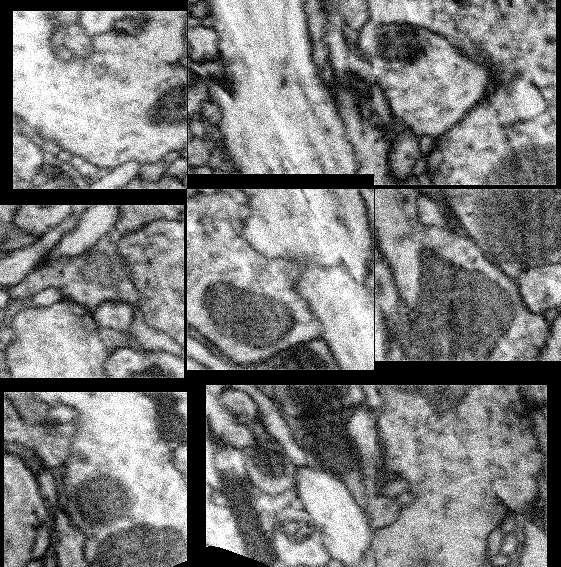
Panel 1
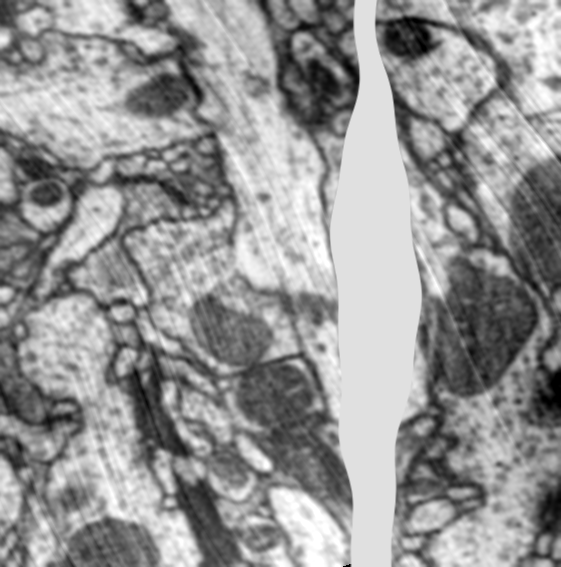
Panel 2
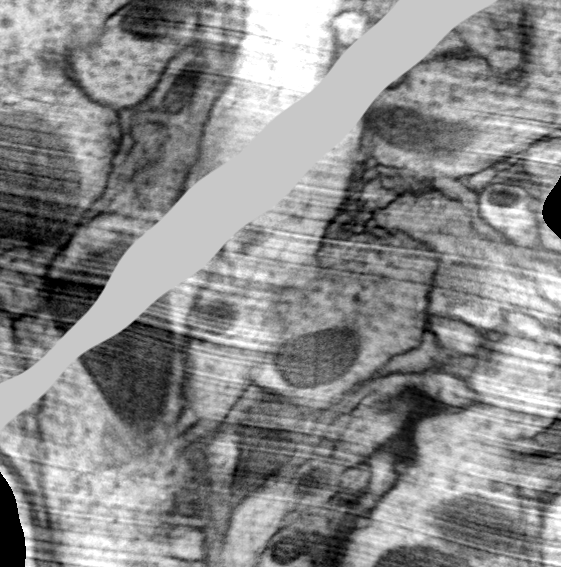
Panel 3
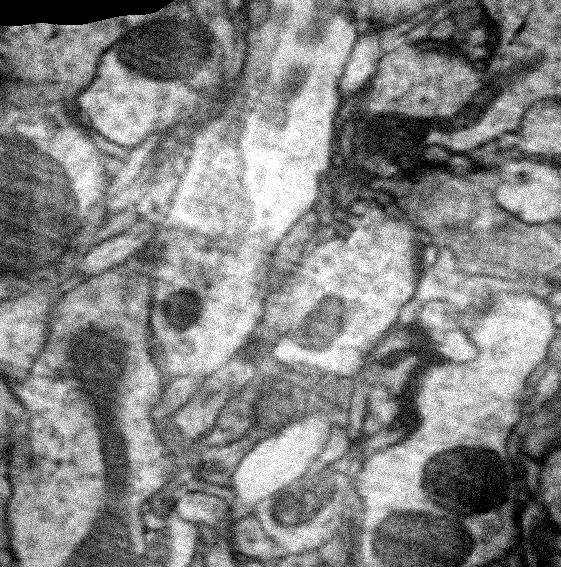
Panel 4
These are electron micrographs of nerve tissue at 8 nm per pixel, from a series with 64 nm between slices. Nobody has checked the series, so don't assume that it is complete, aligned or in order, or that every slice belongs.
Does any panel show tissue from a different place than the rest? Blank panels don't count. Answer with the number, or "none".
none

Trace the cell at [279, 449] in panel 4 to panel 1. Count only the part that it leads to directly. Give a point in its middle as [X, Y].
[345, 533]

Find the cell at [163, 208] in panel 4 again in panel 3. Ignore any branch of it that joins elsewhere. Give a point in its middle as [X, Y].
[149, 137]

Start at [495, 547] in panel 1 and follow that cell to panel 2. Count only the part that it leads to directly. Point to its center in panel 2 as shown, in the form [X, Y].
[542, 549]

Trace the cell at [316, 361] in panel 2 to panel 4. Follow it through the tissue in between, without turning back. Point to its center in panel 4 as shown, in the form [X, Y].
[208, 293]

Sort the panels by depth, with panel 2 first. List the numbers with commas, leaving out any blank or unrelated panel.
2, 1, 3, 4

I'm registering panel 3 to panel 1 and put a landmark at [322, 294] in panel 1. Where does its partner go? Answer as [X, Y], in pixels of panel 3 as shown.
[247, 339]

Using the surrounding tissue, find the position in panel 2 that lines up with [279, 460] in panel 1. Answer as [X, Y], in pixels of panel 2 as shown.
[237, 464]

